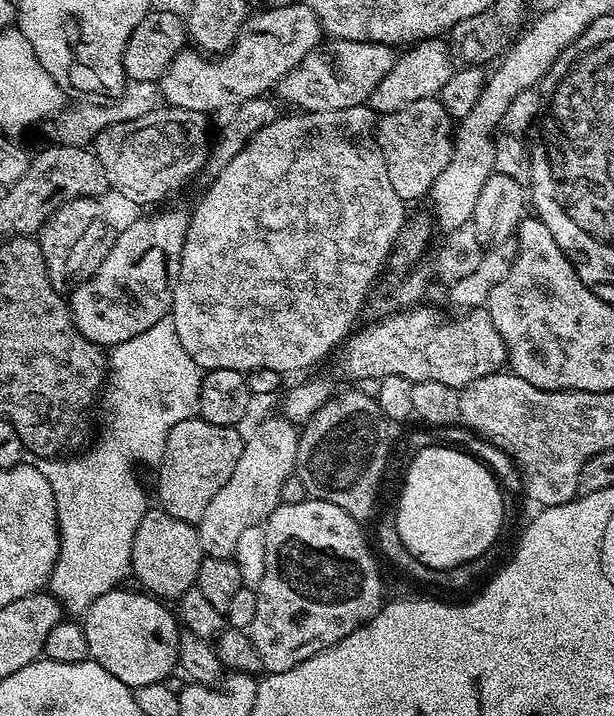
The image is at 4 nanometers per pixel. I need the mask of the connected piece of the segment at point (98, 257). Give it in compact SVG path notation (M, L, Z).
M80 196L62 205L41 226L38 233L42 258L50 274L50 282L61 294L71 293L73 288L96 273L98 266L110 254L114 233L106 222L103 203L90 196Z

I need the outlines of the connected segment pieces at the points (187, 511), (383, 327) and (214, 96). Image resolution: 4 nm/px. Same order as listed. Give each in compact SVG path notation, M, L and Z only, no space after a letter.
M193 418L186 422L178 422L174 430L166 438L166 450L158 465L160 481L156 488L160 491L159 507L168 515L182 522L195 525L206 514L206 506L210 506L214 494L230 482L230 474L234 474L234 466L238 466L238 458L242 458L245 437L240 436L239 427L214 426L214 422L206 422Z
M408 306L366 325L365 328L357 327L339 349L341 370L352 380L379 382L387 376L397 376L406 378L413 384L443 382L446 386L459 390L486 374L501 371L507 365L508 351L502 342L502 334L494 330L494 322L490 322L490 314L483 307L471 309L467 314L456 314L458 316L453 320L447 320L436 308L424 307Z
M298 2L294 6L268 8L263 11L258 13L257 16L255 13L247 21L244 31L236 39L236 45L219 58L209 58L199 50L180 52L158 81L163 103L173 108L198 110L205 114L220 112L223 108L228 108L227 110L235 109L237 104L246 102L255 96L263 96L269 90L275 89L276 83L287 72L294 70L294 66L298 66L298 62L302 62L302 58L306 58L306 54L315 52L321 47L320 23L314 14L311 3Z

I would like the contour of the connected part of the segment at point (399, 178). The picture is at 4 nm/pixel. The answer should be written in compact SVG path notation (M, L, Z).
M440 99L410 102L410 106L402 106L402 110L383 113L374 135L376 145L384 155L386 174L390 174L398 198L405 202L420 200L423 196L425 199L431 193L438 174L446 170L446 162L450 162L452 153L454 121Z

